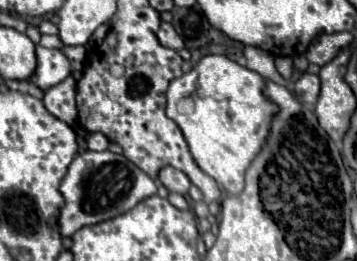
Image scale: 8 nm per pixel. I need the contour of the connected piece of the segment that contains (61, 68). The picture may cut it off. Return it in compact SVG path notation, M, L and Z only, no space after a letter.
M36 46L36 54L38 54L38 66L30 82L36 84L42 92L46 92L46 88L52 88L68 78L70 60L60 50Z

